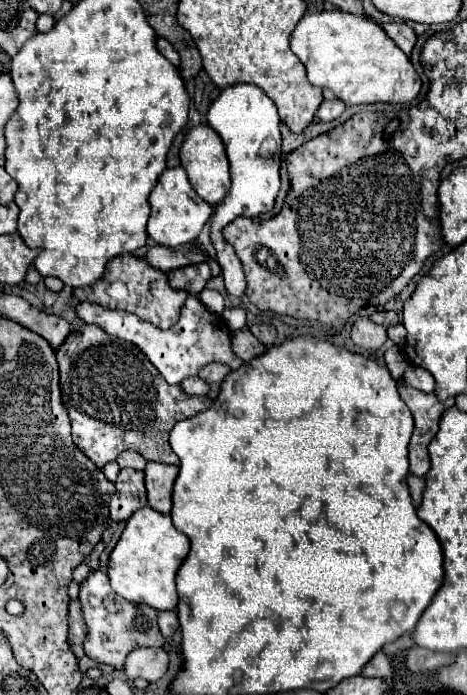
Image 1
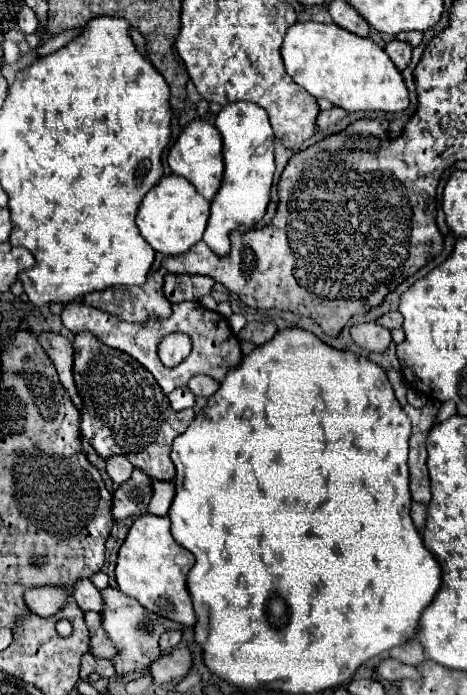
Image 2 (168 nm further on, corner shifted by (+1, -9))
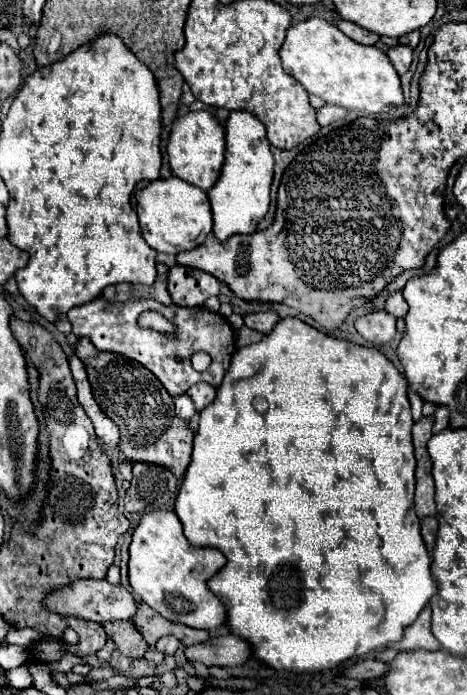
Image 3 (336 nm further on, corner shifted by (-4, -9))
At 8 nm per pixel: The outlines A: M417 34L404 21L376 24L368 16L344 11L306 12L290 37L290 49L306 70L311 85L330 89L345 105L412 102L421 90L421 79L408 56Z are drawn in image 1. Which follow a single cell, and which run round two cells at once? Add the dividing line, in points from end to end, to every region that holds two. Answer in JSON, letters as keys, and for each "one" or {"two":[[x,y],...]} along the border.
{"A":{"two":[[381,24],[384,32],[408,55]]}}

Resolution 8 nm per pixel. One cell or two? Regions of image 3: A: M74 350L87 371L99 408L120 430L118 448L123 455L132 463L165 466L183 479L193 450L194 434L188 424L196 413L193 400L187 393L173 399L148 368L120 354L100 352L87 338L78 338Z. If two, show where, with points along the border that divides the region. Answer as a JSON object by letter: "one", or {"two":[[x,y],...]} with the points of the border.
{"A":{"two":[[174,399],[174,412],[187,422]]}}

